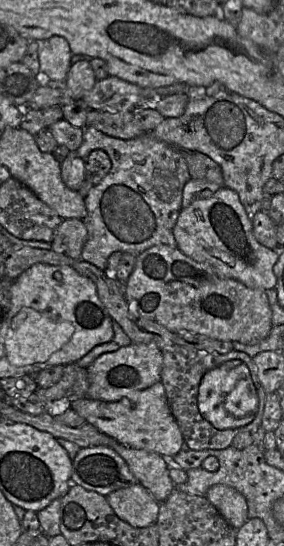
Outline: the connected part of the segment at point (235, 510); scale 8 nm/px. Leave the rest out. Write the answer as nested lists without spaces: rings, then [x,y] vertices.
[[[214,485],[208,490],[206,498],[235,530],[249,520],[247,501],[236,489]]]

